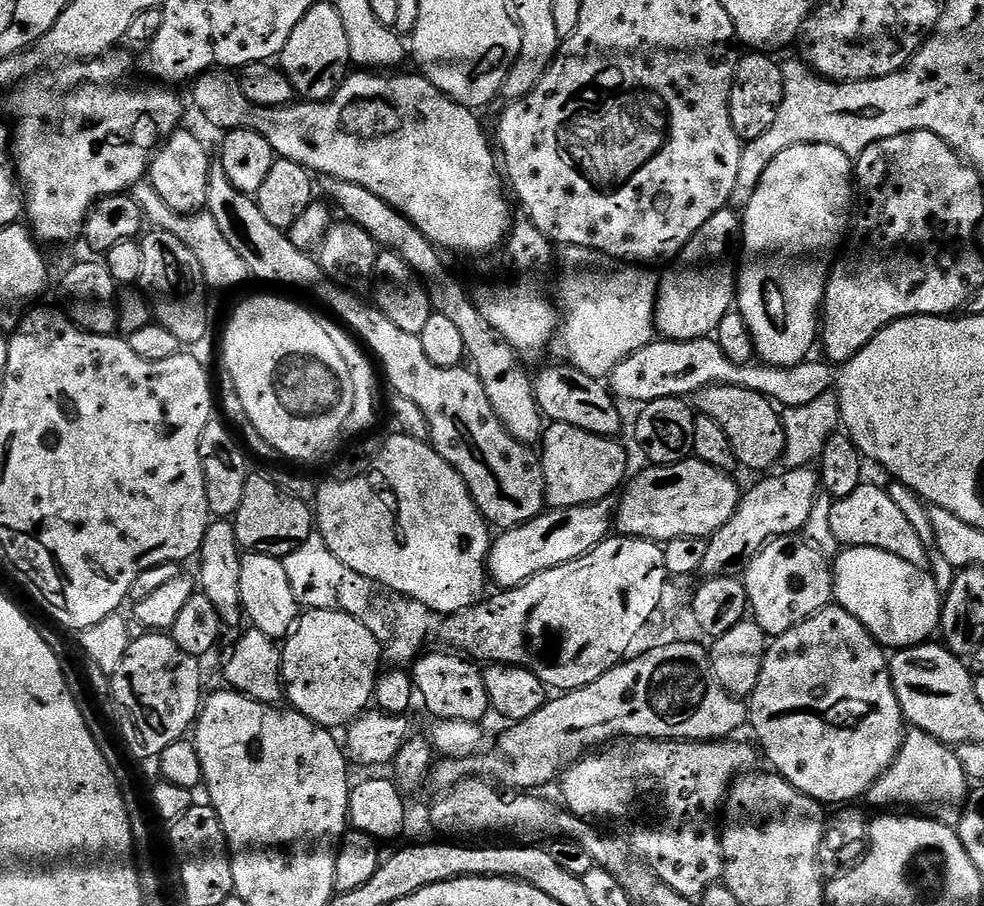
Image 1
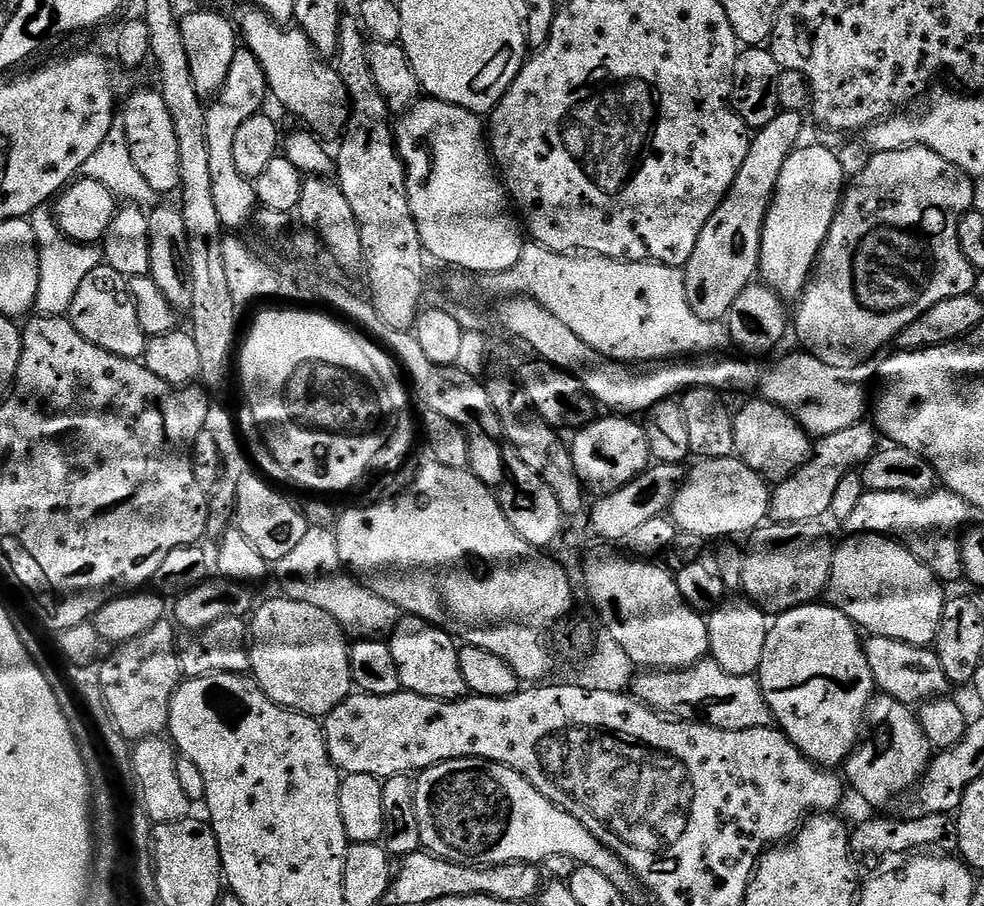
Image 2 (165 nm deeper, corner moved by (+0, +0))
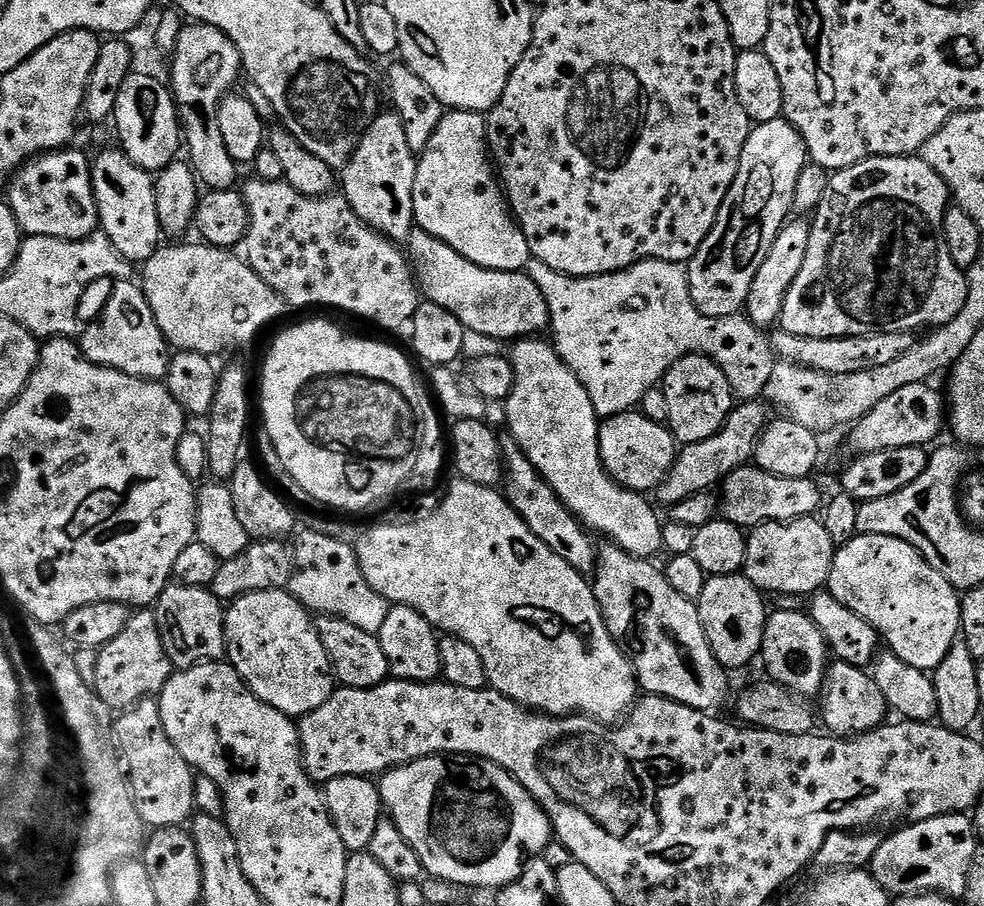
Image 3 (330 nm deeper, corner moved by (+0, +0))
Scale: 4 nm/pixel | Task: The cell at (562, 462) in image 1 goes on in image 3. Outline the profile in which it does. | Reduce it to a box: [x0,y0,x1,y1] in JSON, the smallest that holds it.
[600,410,678,494]

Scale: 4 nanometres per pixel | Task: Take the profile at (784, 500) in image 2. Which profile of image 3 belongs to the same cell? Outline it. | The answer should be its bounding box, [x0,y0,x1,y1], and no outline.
[848,383,946,457]

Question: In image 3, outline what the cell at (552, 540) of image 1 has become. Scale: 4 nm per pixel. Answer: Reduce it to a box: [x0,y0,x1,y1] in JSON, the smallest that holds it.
[654,402,770,506]

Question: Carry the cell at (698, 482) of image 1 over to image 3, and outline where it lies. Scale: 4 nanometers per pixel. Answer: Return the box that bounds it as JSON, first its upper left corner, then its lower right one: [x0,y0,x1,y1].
[722,466,821,530]

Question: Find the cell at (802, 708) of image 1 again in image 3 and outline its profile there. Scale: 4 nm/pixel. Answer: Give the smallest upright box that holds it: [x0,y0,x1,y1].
[760,611,830,698]

